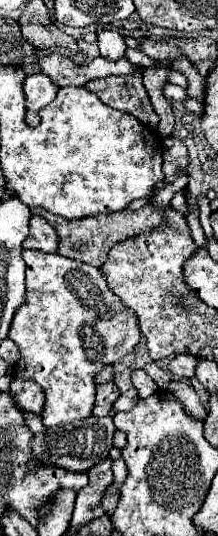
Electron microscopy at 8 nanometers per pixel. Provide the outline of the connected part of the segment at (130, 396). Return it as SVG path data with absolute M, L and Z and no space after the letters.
M131 388L131 390L127 390L125 394L121 394L121 398L115 402L115 412L129 411L137 402L139 402L137 388Z

